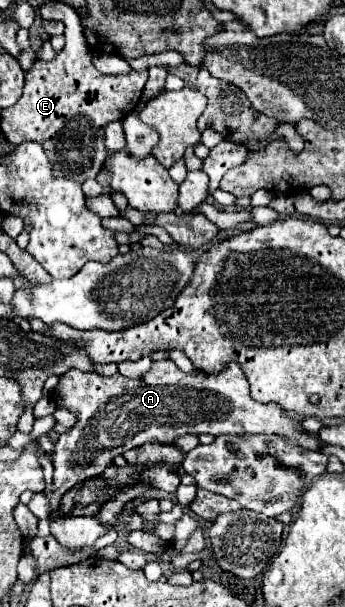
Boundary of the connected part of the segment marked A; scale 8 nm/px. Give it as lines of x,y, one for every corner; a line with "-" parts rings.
165,359
165,361
155,361
141,379
127,379
121,373
115,373
113,377
103,377
93,371
83,373
83,371
71,369
59,377
59,383
53,389
51,397
57,403
57,407
65,407
79,417
77,425
73,429
69,429
67,433
63,433
59,437
59,441
55,443
55,453
51,457
53,467
55,467
53,491
45,493
49,499
51,515
57,511
57,505
65,491
75,487
77,483
83,483
85,479
103,475
105,467
109,467
117,455
123,455
125,451
141,447
143,443
151,443
151,441
173,443
181,435
201,435
201,433
209,433
209,435
271,433
271,435
279,435
279,437
287,439
287,443
299,445
303,449
321,451
325,447
325,443
319,439
319,435
309,433
301,425
301,421
291,417
287,411
283,411
281,405
257,403
255,399
251,399
249,383
247,383
247,377
245,377
243,369
239,367
239,363
229,363
223,371
213,373
213,375
203,373
203,371
195,371
195,373
187,375
171,359

